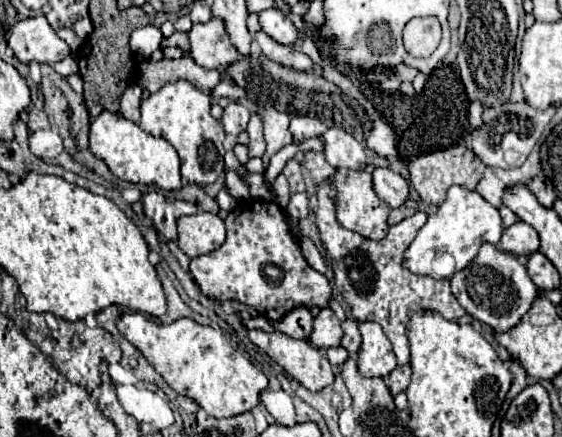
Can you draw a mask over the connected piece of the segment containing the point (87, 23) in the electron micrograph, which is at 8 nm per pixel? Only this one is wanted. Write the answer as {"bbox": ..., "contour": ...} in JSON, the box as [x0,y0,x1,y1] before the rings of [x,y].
{"bbox":[71,17,93,39],"contour":[[[83,17],[83,19],[77,19],[71,29],[81,37],[81,39],[87,39],[91,33],[93,33],[93,23],[91,23],[91,17]]]}

